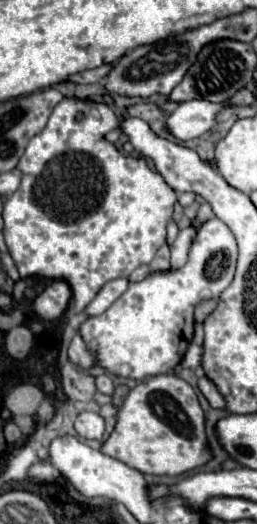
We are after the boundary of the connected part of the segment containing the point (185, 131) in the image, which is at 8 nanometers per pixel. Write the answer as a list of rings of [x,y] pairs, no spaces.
[[[208,100],[182,102],[166,118],[166,130],[178,140],[192,140],[208,132],[220,118],[220,114],[226,110],[232,110],[226,102],[224,104],[212,104]]]

